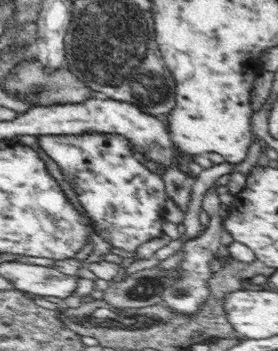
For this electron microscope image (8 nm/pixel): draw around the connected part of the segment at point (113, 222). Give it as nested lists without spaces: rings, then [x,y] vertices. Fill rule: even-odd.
[[[117,134],[42,135],[36,141],[58,164],[77,194],[84,212],[94,225],[96,239],[105,240],[126,252],[136,252],[141,244],[160,236],[165,198],[162,176],[152,173],[133,154],[131,144]]]

